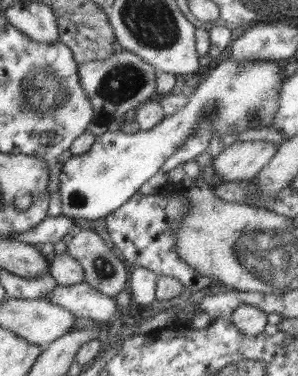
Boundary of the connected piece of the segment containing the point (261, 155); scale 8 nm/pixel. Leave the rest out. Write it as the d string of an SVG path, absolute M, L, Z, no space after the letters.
M235 141L213 160L215 184L248 181L275 156L278 144L268 141Z

